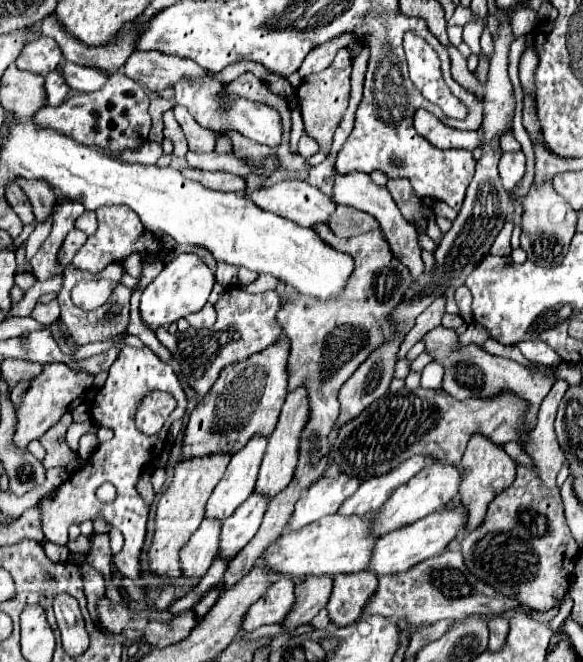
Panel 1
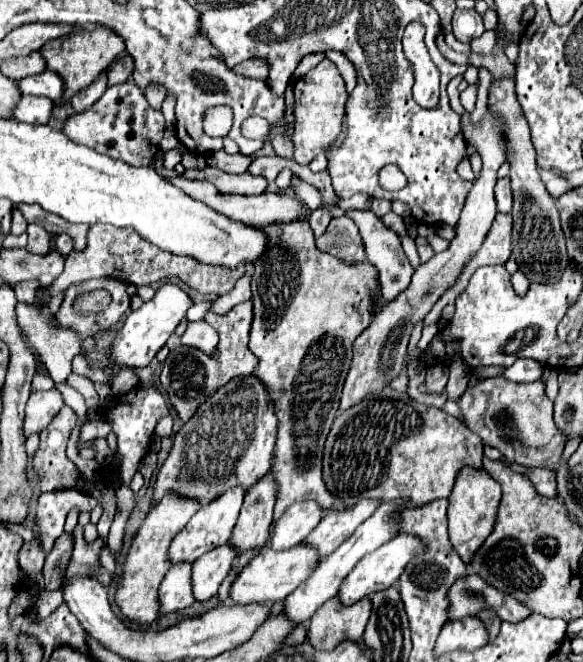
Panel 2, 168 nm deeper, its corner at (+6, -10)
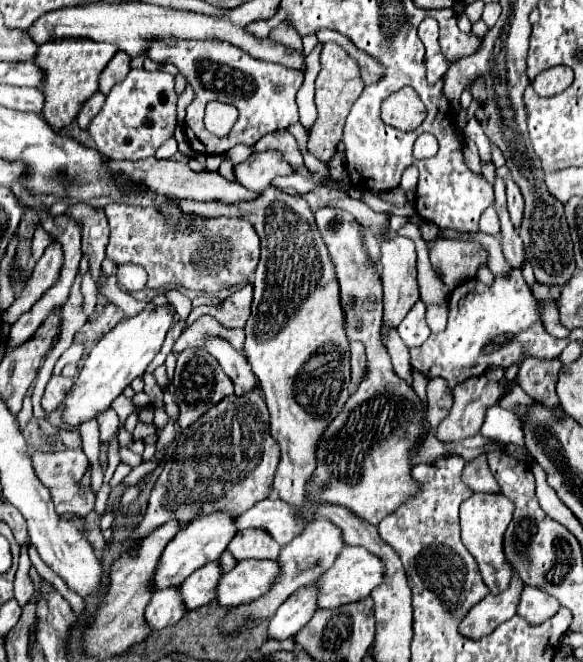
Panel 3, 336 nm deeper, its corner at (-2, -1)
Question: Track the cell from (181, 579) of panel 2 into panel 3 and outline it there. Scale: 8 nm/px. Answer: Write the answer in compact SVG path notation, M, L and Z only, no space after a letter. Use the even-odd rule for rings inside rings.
M170 587L170 589L162 589L156 591L150 599L150 603L146 605L146 613L144 619L150 625L152 631L162 631L168 625L178 623L184 617L184 603L178 595L178 589Z

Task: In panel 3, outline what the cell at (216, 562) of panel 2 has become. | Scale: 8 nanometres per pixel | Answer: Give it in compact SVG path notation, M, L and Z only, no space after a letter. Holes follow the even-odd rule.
M208 563L202 569L198 569L196 573L192 573L188 577L188 581L184 581L178 587L178 593L180 593L182 601L184 601L186 611L198 609L198 607L208 605L210 601L214 601L220 571L222 569L218 567L218 563Z

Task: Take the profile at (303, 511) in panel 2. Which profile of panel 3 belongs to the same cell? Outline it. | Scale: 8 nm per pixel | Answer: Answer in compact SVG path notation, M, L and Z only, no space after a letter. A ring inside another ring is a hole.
M264 499L256 503L248 513L234 519L236 531L242 533L246 529L264 529L278 545L288 545L296 535L302 533L306 521L298 515L296 507L284 501Z

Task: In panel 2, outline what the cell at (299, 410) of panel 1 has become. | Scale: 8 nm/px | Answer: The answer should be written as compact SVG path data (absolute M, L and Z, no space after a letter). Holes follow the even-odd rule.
M272 470L246 492L240 518L234 526L230 542L244 552L248 548L258 548L266 544L268 526L272 522L272 508L276 502L276 482L272 482Z

